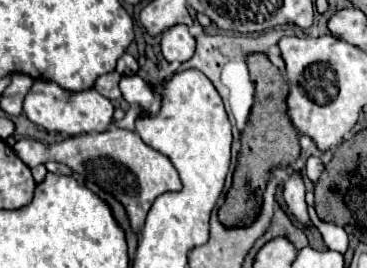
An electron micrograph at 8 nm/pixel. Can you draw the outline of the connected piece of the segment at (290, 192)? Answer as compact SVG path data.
M289 177L285 181L285 201L287 201L287 207L289 211L295 215L295 219L303 225L311 225L311 219L309 219L309 211L307 211L307 203L305 203L305 185L303 185L303 179L297 177Z

